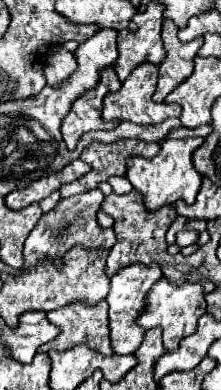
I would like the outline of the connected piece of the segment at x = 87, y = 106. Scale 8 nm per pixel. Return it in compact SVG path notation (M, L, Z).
M105 68L101 74L101 82L91 92L85 92L77 102L73 102L69 114L63 118L63 124L61 124L63 140L69 150L75 150L77 140L85 132L115 128L115 122L101 120L101 108L103 108L105 94L119 88L121 88L121 82L113 72L113 68Z

